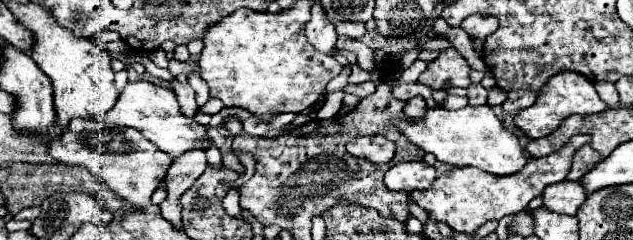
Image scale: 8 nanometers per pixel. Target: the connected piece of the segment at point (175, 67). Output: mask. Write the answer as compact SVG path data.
M170 60L168 70L172 72L172 76L178 76L178 74L194 74L194 72L198 72L198 64L194 60L188 60L188 62Z

